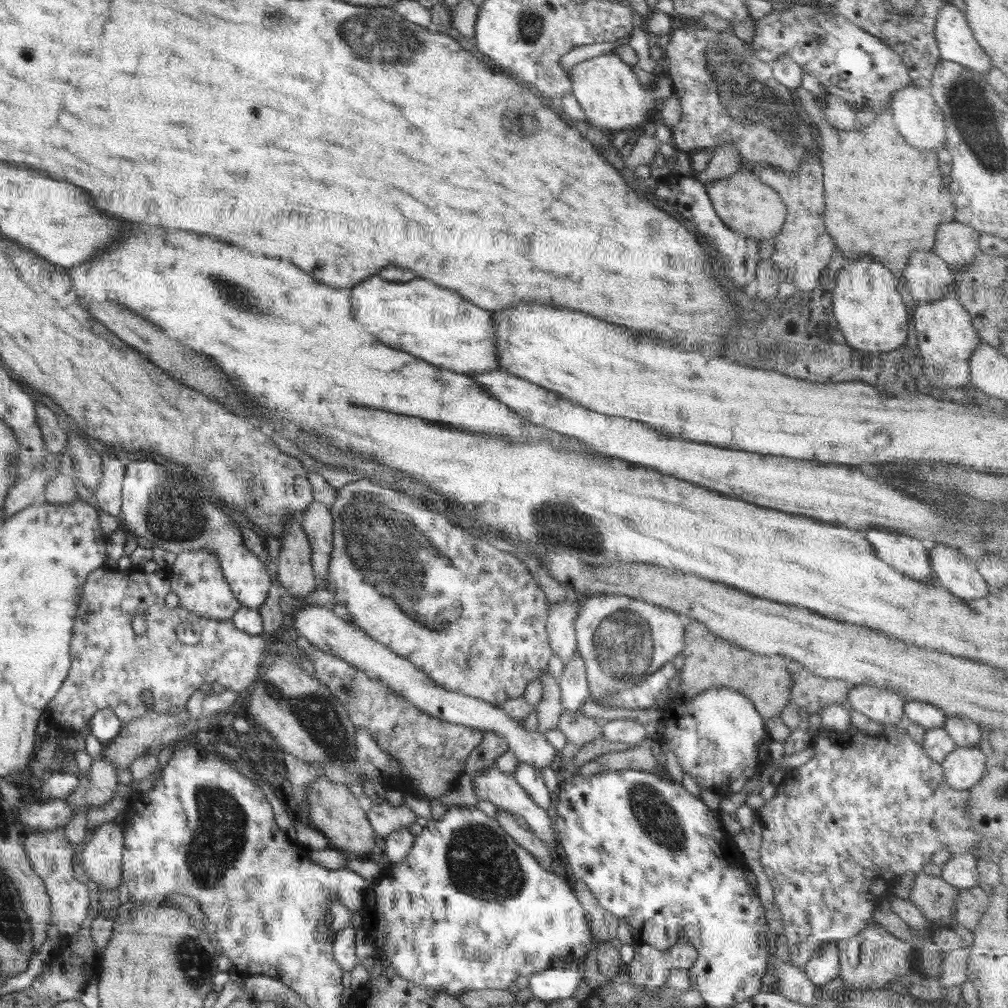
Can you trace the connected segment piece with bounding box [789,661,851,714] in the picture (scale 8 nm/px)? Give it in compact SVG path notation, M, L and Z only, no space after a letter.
M795 661L789 665L789 673L793 680L790 702L804 708L808 714L820 714L821 708L828 704L841 704L851 689L847 681L822 678Z

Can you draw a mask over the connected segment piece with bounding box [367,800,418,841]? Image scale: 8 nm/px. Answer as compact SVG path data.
M384 800L380 804L373 804L367 812L367 817L379 841L383 841L392 832L410 826L418 816L404 803L394 807Z

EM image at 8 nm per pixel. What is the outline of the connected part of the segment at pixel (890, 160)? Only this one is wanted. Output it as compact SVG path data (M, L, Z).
M890 107L881 110L876 120L863 129L843 131L822 120L816 125L820 142L825 211L823 221L826 232L846 258L856 260L866 254L887 266L896 267L898 275L906 268L909 256L918 251L932 251L939 224L954 221L957 208L953 203L949 185L944 183L938 170L937 152L920 150L909 145L893 123Z

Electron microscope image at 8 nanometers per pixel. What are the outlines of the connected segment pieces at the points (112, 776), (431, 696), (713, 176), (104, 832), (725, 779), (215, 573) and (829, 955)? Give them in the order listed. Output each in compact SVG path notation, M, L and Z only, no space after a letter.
M96 757L93 759L90 770L78 774L78 786L74 793L65 799L70 808L83 808L92 806L100 808L110 801L118 786L118 770L115 763L107 758Z
M304 605L298 607L294 614L289 614L287 620L299 633L299 636L303 636L310 644L324 652L342 658L370 677L386 683L400 696L434 718L490 733L495 732L503 736L509 750L516 755L520 763L531 764L543 769L555 766L558 762L560 752L545 739L542 733L526 730L524 725L519 723L519 720L510 718L501 706L497 707L485 700L442 688L408 659L398 656L387 646L374 640L356 624L338 617L333 610L318 605Z
M722 143L714 148L714 153L706 170L695 174L695 176L705 186L707 182L720 180L734 174L743 167L743 164L744 160L742 160L735 144Z
M116 821L103 823L93 832L90 841L81 845L82 864L92 880L113 891L120 884L120 866L123 866L123 829Z
M712 687L688 700L680 695L662 702L664 732L656 741L676 756L683 772L690 774L700 788L713 788L720 797L737 793L770 764L768 746L774 740L766 730L766 719L741 692Z
M207 548L177 553L175 563L165 567L163 571L170 583L172 594L178 596L179 605L190 612L215 621L228 621L241 607L224 578L217 556Z
M837 942L826 943L812 954L808 963L802 967L806 977L816 986L822 986L839 977L839 951Z

